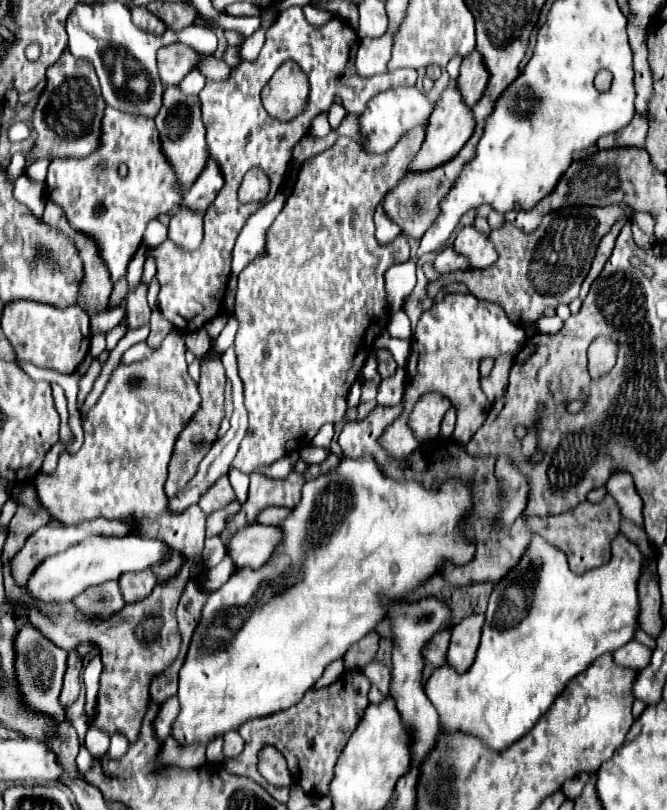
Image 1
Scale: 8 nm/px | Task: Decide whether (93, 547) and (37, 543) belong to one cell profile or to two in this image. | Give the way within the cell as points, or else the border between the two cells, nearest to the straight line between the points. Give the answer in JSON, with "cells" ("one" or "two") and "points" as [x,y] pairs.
{"cells":"two","points":[[33,571],[48,556],[63,552],[65,549],[74,544],[79,544],[91,535],[119,536]]}

